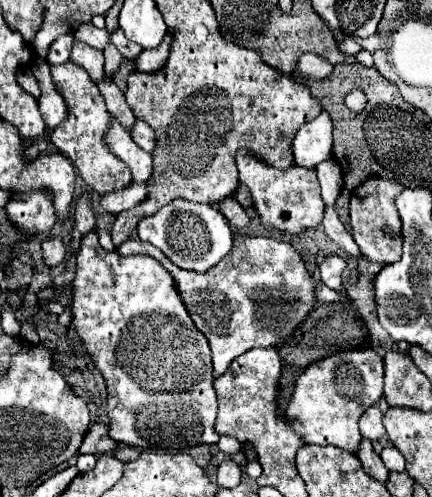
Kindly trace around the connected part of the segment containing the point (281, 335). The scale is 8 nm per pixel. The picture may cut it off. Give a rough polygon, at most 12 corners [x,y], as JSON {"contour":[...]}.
{"contour":[[234,235],[204,273],[128,239],[172,275],[214,377],[278,349],[316,305],[290,243]]}

